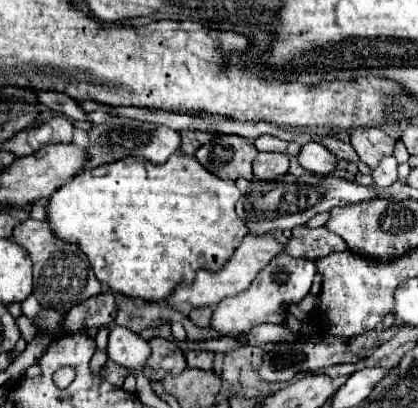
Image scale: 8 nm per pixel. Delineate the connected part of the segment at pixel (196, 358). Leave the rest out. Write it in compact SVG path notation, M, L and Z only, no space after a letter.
M187 351L185 353L187 367L197 367L197 369L211 369L213 365L213 353L211 351Z

